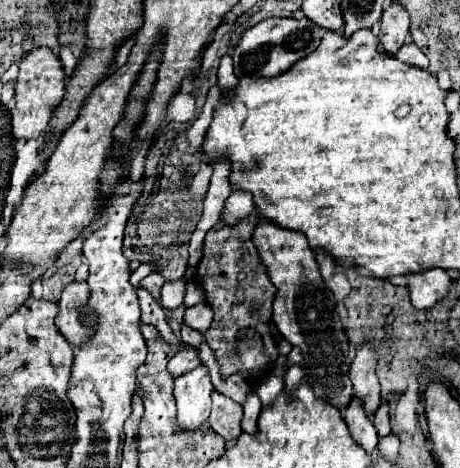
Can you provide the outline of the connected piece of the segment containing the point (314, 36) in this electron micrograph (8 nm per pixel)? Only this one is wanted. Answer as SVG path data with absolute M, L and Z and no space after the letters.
M266 18L254 28L248 28L234 48L234 72L238 78L276 78L290 70L298 60L314 52L324 36L324 28L304 18Z

